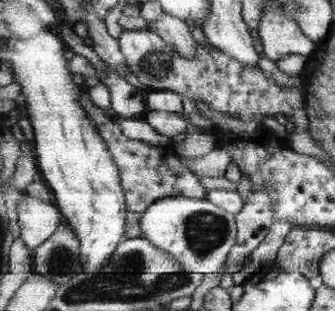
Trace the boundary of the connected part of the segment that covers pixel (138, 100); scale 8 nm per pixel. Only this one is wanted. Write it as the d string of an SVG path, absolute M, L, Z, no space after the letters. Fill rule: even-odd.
M110 65L101 81L111 90L112 108L122 119L145 118L150 112L150 91L137 88Z

